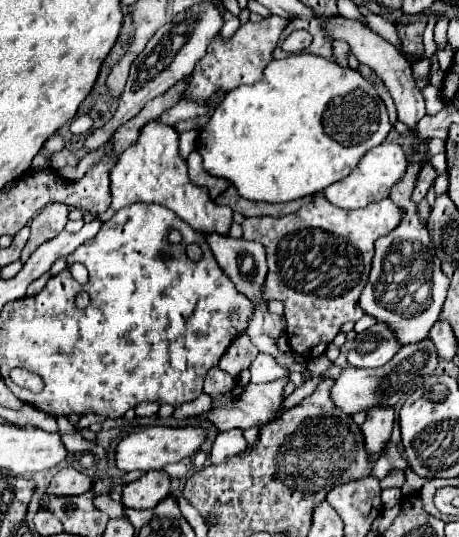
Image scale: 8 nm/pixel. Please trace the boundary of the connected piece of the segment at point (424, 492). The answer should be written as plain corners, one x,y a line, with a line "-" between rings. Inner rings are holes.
441,478
439,480
429,480
423,488
421,488
421,492
419,492
419,496
421,496
421,502
423,502
423,510
425,512
429,512
431,516
437,516
437,518
441,518
441,512
435,508
435,504
433,504
433,494
435,494
435,490
437,488
441,488

